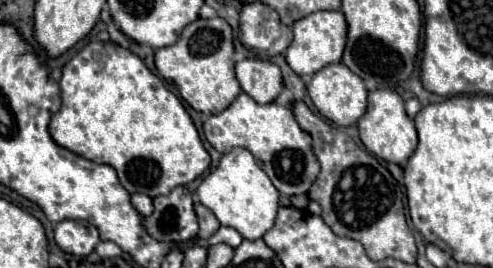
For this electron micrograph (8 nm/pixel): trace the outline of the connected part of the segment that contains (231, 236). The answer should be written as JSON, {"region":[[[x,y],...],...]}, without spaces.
{"region":[[[221,226],[218,231],[207,241],[203,241],[198,237],[195,237],[192,241],[205,247],[218,243],[225,243],[235,249],[242,243],[243,238],[237,231],[235,231],[235,229]]]}

